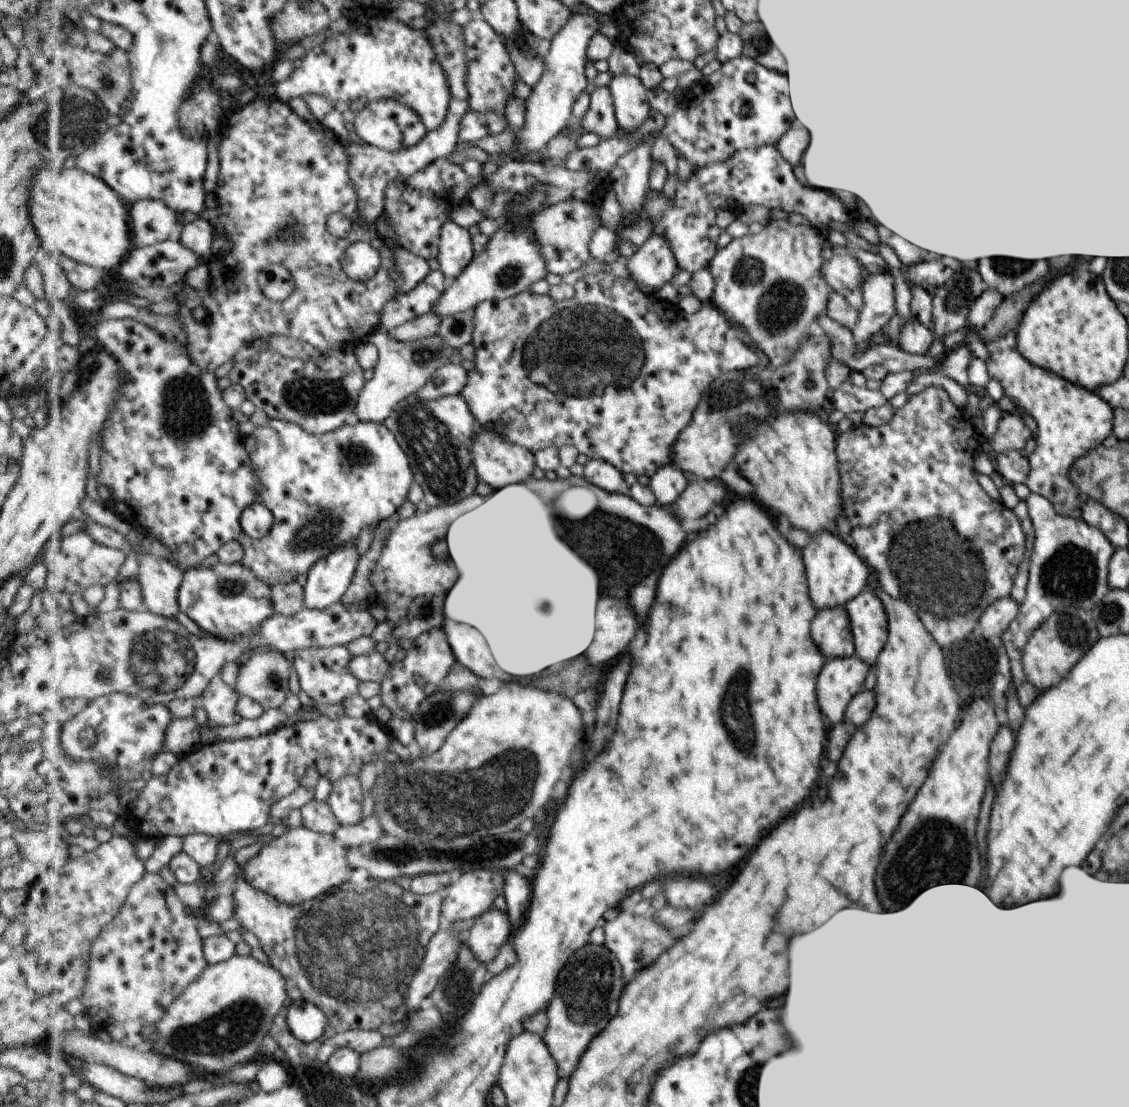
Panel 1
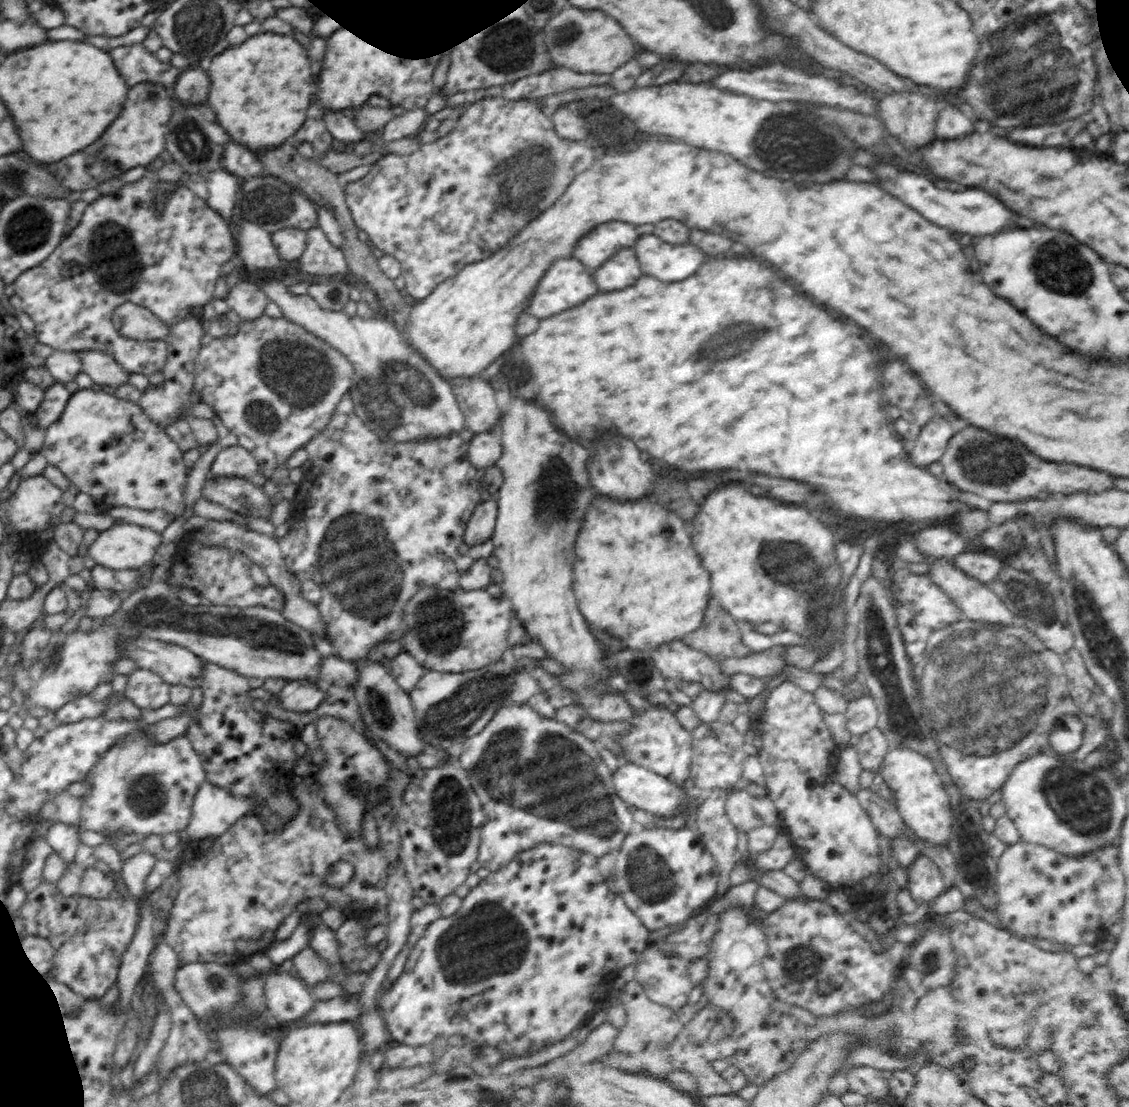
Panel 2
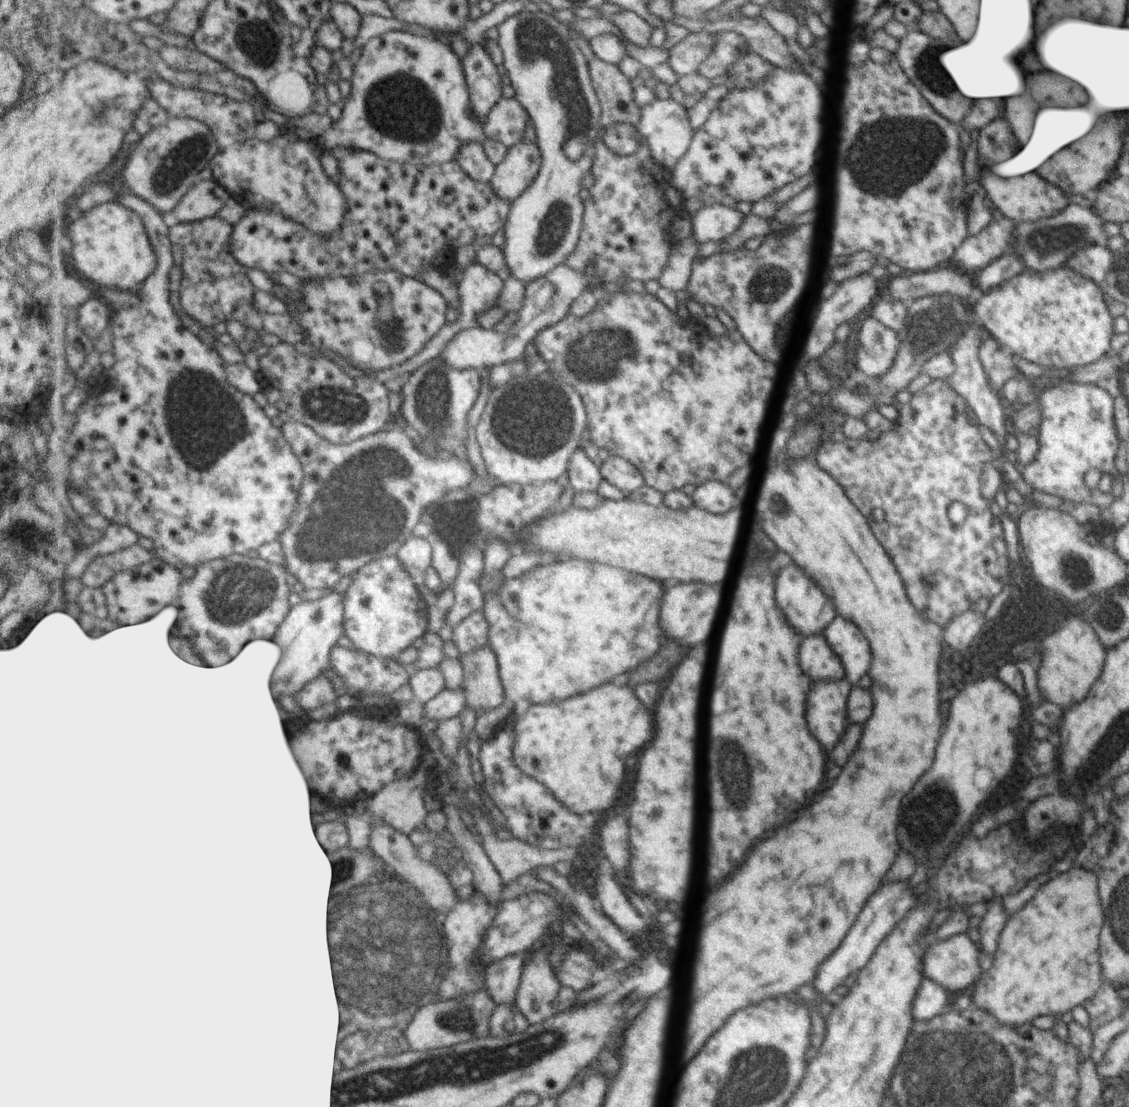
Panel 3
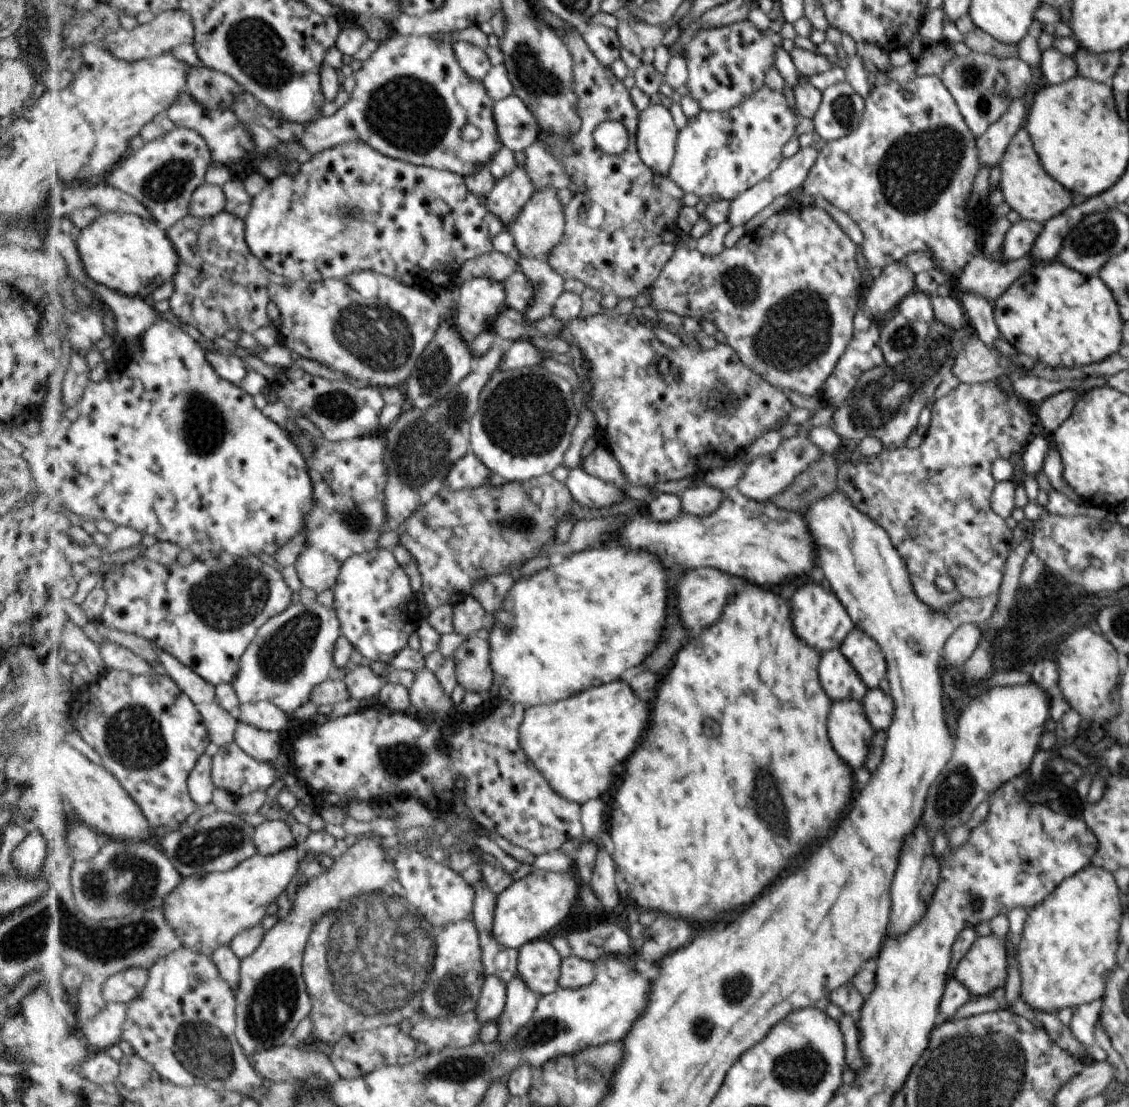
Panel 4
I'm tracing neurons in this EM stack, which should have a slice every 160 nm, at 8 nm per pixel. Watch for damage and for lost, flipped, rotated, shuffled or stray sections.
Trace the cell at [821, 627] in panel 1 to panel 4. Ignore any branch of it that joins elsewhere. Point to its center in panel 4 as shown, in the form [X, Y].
[839, 678]

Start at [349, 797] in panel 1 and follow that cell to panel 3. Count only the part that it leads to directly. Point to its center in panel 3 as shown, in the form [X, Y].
[403, 857]

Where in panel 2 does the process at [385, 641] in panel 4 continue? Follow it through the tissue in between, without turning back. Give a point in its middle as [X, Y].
[656, 739]

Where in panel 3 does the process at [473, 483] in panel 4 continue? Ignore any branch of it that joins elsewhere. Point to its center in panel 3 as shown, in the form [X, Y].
[361, 500]

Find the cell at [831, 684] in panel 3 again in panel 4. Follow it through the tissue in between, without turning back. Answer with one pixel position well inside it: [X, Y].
[851, 732]

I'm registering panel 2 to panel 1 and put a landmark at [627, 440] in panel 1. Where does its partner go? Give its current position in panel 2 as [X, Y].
[443, 509]

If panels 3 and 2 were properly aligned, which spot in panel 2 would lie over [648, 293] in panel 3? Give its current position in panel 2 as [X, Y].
[294, 528]

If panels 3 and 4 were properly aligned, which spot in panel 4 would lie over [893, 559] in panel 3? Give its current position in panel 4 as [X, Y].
[908, 562]

